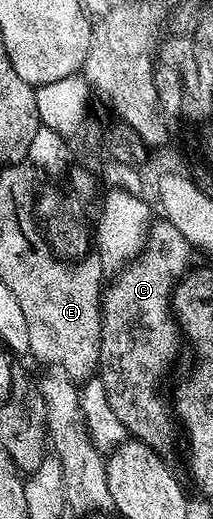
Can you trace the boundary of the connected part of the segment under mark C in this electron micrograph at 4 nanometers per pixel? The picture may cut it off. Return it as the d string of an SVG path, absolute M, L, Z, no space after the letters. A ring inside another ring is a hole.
M166 219L157 220L146 234L143 249L115 274L112 286L102 293L100 314L100 363L98 378L105 387L110 408L118 415L127 432L136 439L168 437L172 433L173 418L164 410L164 397L160 394L160 376L171 367L180 353L182 334L172 311L172 291L176 282L193 264L194 246Z

